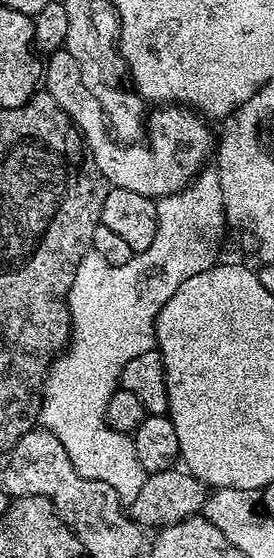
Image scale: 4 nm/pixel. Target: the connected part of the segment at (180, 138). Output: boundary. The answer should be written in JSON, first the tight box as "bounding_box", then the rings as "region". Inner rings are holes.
{"bounding_box":[42,50,214,198],"region":[[[63,50],[51,53],[47,57],[46,67],[42,72],[43,87],[62,106],[80,133],[87,155],[98,166],[98,170],[113,188],[134,190],[134,194],[142,194],[159,198],[182,191],[209,162],[208,155],[214,152],[214,132],[208,129],[209,121],[191,108],[178,104],[169,104],[155,109],[156,113],[146,120],[146,132],[152,135],[152,152],[144,142],[122,144],[115,139],[104,118],[104,111],[98,106],[98,98],[82,86],[82,74],[78,74],[78,62],[70,58]]]}

